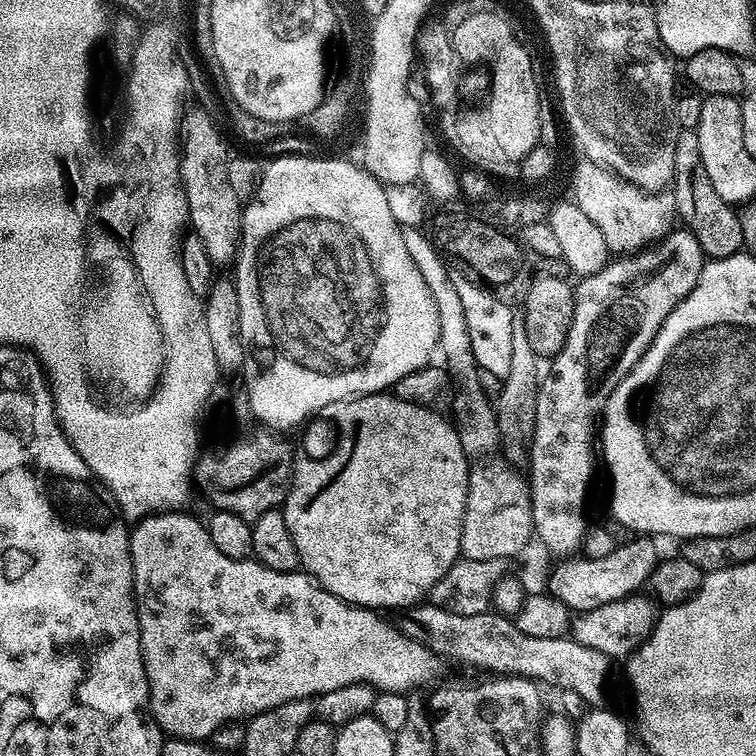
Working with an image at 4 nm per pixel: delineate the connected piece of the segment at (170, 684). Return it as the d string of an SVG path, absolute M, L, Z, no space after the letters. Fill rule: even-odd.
M187 511L157 512L154 516L145 516L131 529L128 549L132 555L132 590L136 601L136 613L140 623L140 645L142 658L146 666L148 679L148 703L152 719L161 732L177 740L207 741L216 731L239 721L241 718L251 718L266 710L274 710L274 706L282 706L282 702L294 702L319 698L330 690L339 690L341 686L350 686L350 682L371 684L380 692L403 692L408 694L419 689L432 676L434 657L427 647L419 640L410 639L401 632L395 623L387 624L379 611L370 608L358 608L339 600L334 594L327 592L319 582L313 580L307 572L279 572L270 570L270 566L260 563L255 558L239 560L226 558L218 546L214 546L205 521L195 520L187 516Z

